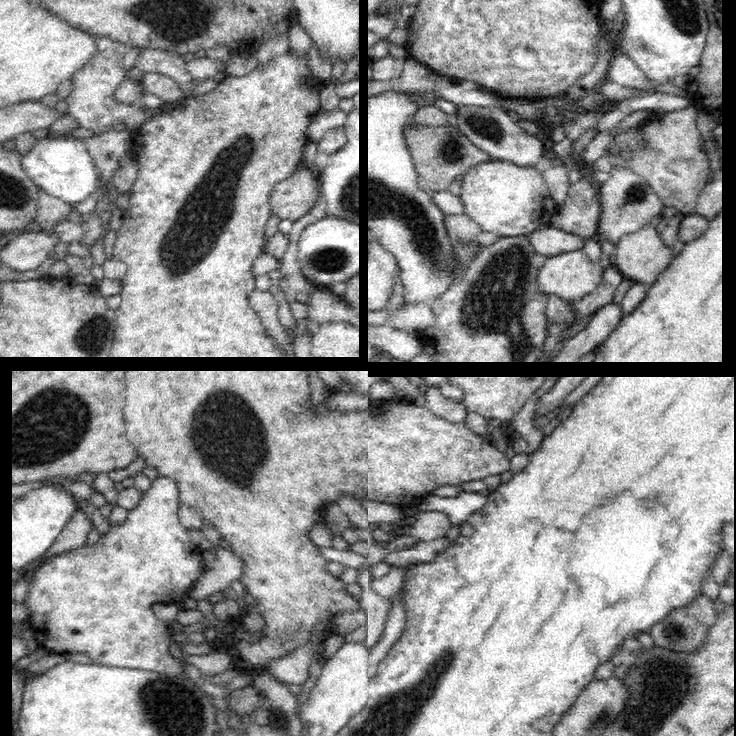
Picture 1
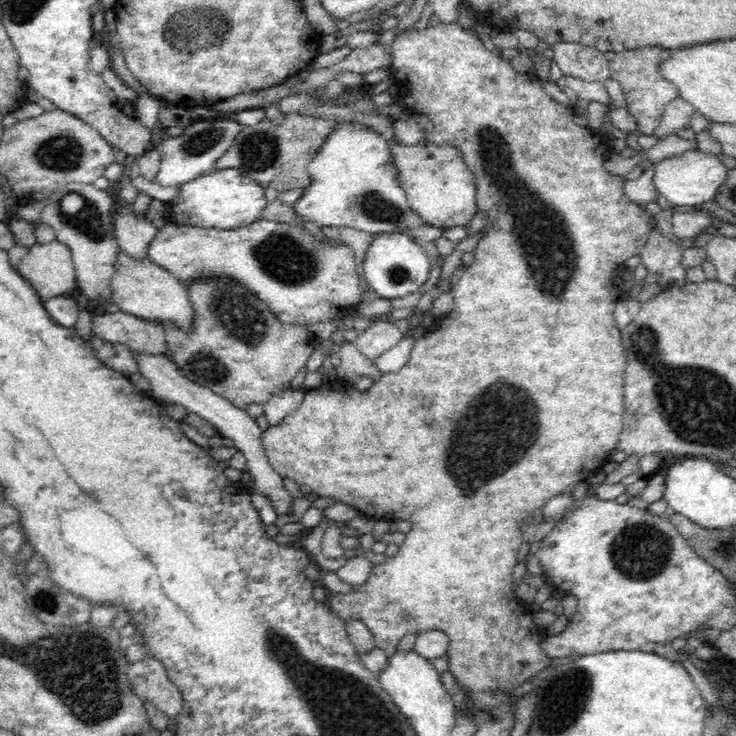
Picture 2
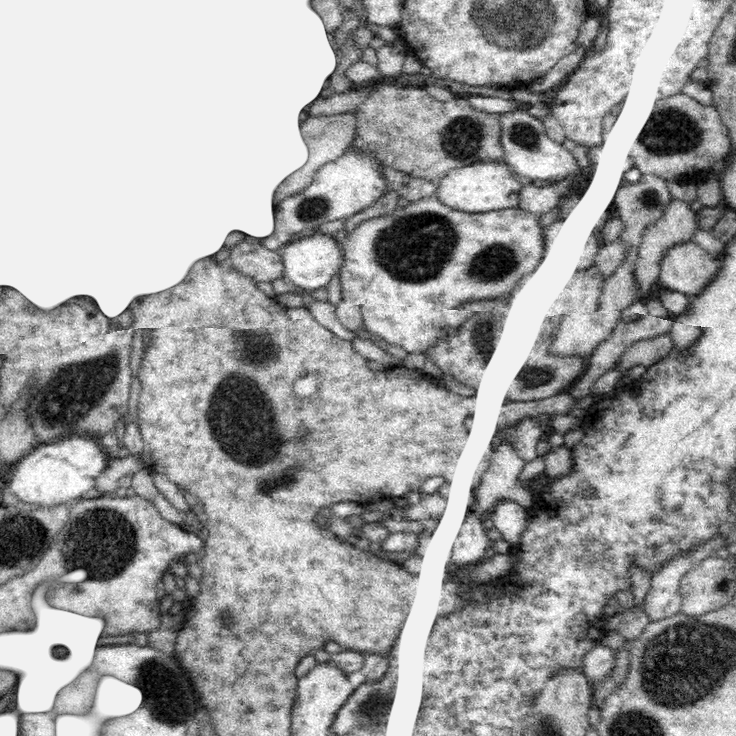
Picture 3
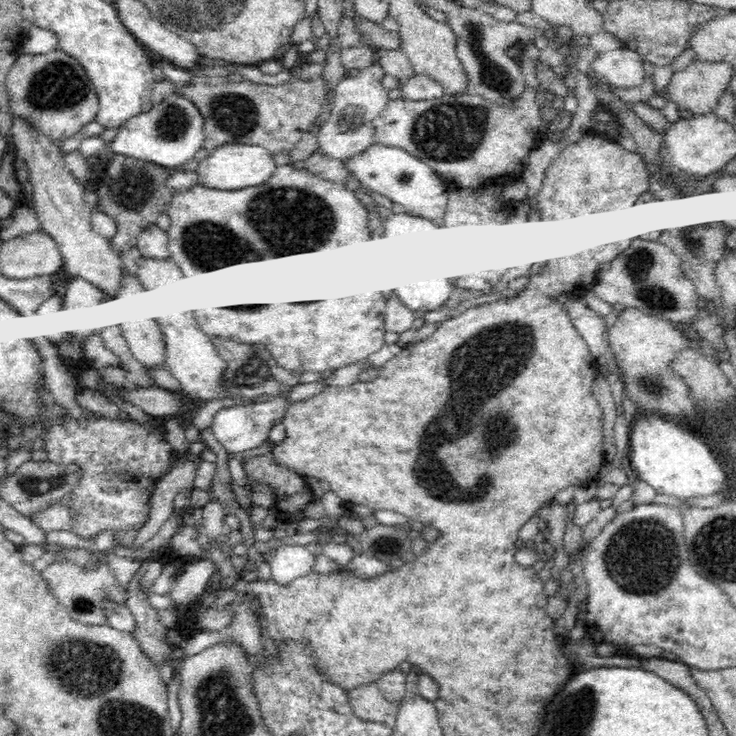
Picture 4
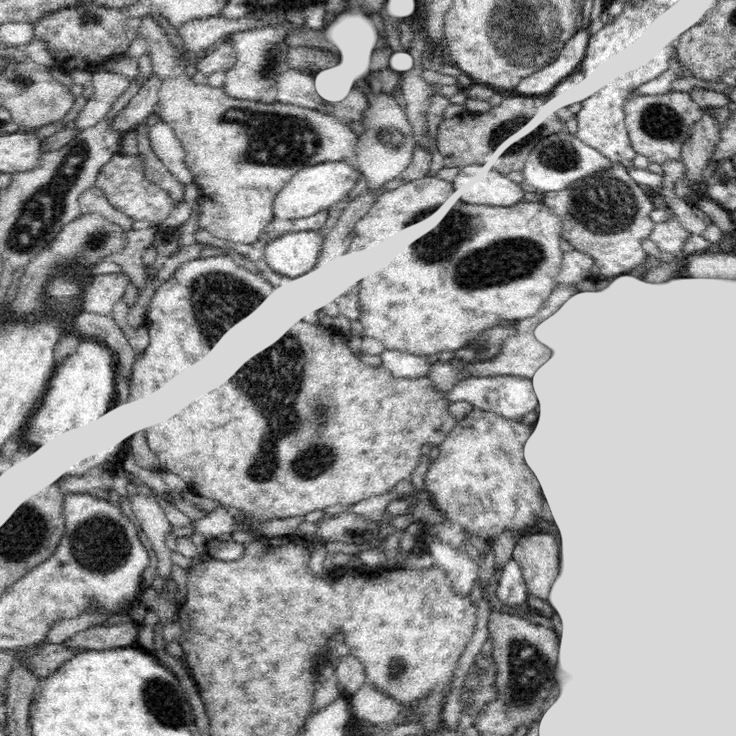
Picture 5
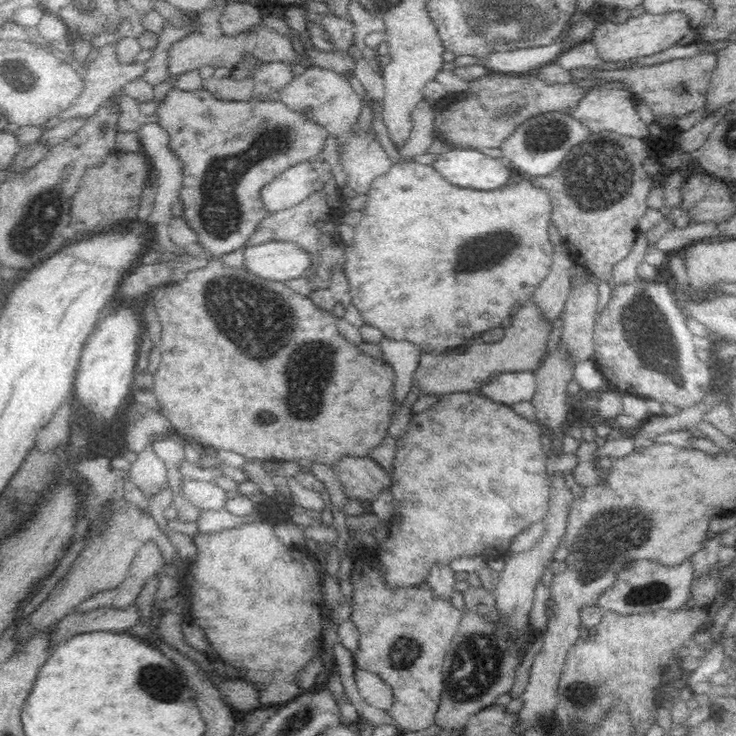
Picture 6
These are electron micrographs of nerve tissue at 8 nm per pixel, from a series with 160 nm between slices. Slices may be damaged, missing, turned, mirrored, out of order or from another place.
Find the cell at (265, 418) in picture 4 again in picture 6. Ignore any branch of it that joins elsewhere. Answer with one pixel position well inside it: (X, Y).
(507, 389)

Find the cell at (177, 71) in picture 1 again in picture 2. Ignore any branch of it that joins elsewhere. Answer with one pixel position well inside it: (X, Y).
(576, 60)

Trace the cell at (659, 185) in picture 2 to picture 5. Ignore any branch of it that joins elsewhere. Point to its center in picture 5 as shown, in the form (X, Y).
(12, 153)

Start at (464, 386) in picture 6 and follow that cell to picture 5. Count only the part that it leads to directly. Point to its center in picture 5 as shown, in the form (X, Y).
(529, 354)

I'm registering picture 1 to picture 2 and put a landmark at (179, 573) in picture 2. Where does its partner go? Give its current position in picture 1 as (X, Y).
(551, 581)

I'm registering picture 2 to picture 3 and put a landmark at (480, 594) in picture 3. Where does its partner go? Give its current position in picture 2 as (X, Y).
(278, 584)

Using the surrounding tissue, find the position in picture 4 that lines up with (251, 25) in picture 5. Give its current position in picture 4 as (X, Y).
(489, 8)

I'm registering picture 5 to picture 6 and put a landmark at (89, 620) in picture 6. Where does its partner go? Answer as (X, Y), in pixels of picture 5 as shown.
(100, 631)

